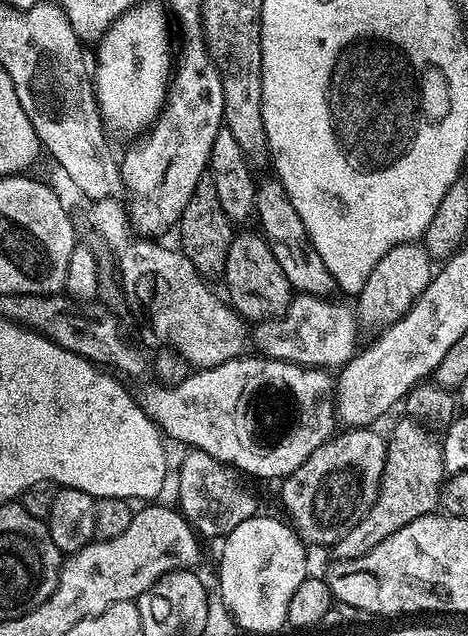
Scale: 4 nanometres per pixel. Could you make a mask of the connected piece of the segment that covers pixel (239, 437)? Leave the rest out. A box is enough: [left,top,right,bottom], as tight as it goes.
[139,356,301,478]

